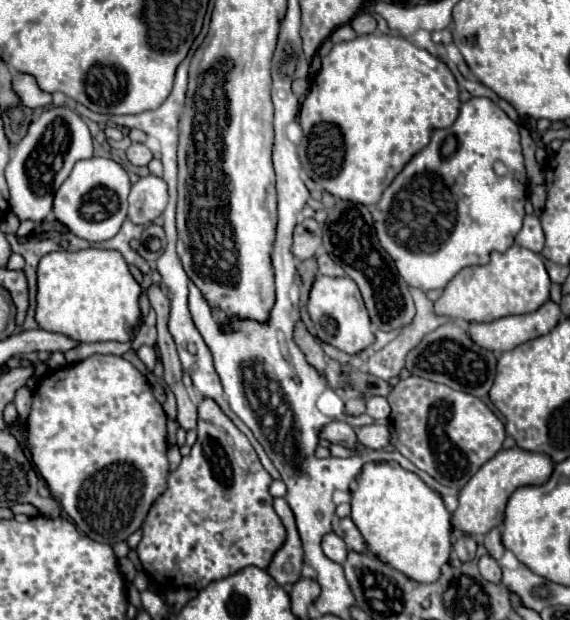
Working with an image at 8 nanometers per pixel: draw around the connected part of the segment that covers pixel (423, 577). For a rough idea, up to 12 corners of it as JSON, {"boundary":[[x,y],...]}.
{"boundary":[[366,463],[352,521],[368,549],[434,583],[450,513],[398,463]]}

